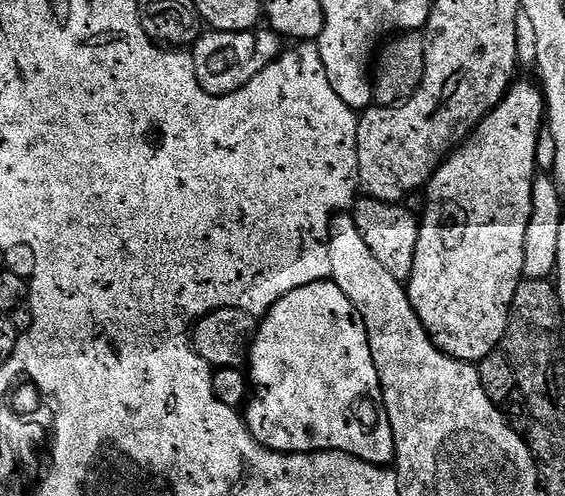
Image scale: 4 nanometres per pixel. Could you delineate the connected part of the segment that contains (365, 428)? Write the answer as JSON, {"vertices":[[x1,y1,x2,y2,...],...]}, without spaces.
{"vertices":[[332,280,308,283,288,291,258,321,258,334,250,348,248,380,252,396,244,409,250,433,265,449,277,453,347,453,373,465,394,465,396,443,392,423,382,398,380,375,372,363,364,319,352,307,352,299]]}

